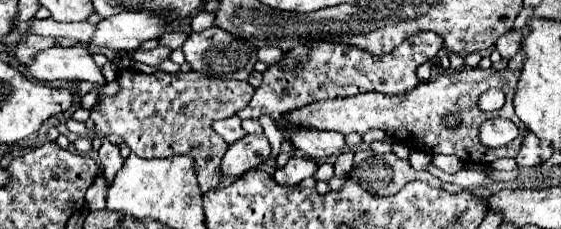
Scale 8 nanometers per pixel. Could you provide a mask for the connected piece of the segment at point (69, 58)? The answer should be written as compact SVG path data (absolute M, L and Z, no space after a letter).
M51 47L37 53L29 65L31 77L37 81L91 81L105 85L105 75L101 67L93 61L85 47Z

